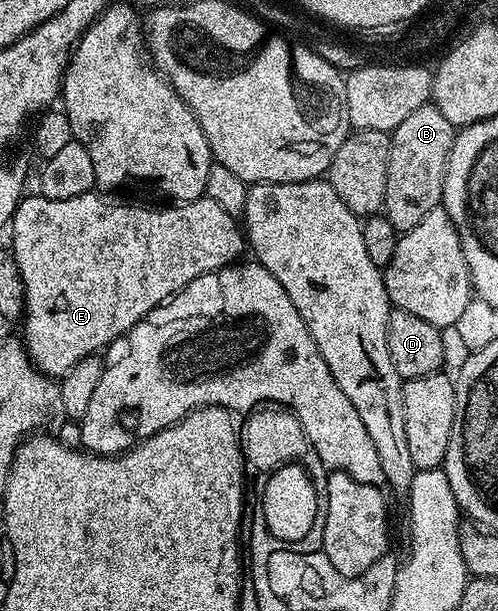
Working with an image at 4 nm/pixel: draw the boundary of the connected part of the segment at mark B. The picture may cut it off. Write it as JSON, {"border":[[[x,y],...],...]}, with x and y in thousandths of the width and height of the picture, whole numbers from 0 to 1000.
{"border":[[[861,170],[823,183],[795,213],[785,214],[783,268],[775,282],[775,321],[769,352],[791,367],[799,380],[831,373],[855,354],[878,342],[892,327],[892,290],[900,257],[912,242],[918,208],[888,190],[873,170]]]}

